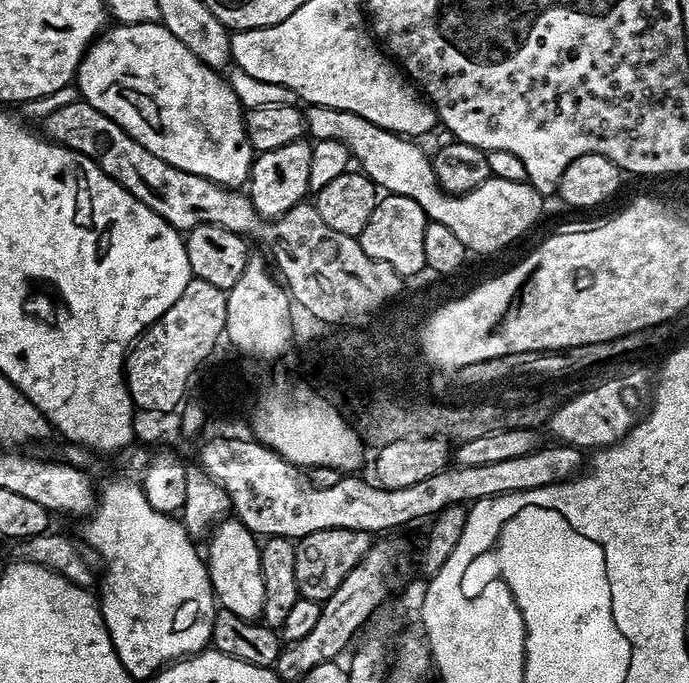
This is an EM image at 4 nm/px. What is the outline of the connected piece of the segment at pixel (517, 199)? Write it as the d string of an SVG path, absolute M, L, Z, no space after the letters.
M313 104L305 107L303 114L307 135L313 141L342 142L348 147L364 175L376 183L377 189L393 196L414 198L414 202L422 206L429 221L442 222L442 226L449 228L469 253L496 252L499 248L514 243L527 228L535 226L536 219L544 208L545 201L532 189L531 184L506 182L506 178L497 176L492 176L469 192L445 192L434 174L429 153L424 153L416 145L419 143L415 139L366 122L366 118L353 112L330 106Z

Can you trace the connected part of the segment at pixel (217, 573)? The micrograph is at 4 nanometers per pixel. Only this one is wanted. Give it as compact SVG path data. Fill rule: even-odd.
M224 518L217 523L207 537L208 552L206 563L212 590L220 608L238 614L238 618L259 621L264 615L266 586L262 582L262 562L260 561L261 541L242 521Z

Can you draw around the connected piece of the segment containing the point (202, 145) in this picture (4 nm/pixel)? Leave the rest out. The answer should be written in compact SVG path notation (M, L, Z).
M162 23L116 24L96 37L82 58L74 81L79 95L94 110L106 114L134 142L146 146L154 158L170 162L178 170L198 174L223 188L239 189L252 175L254 149L244 125L245 109L217 69L203 64Z

